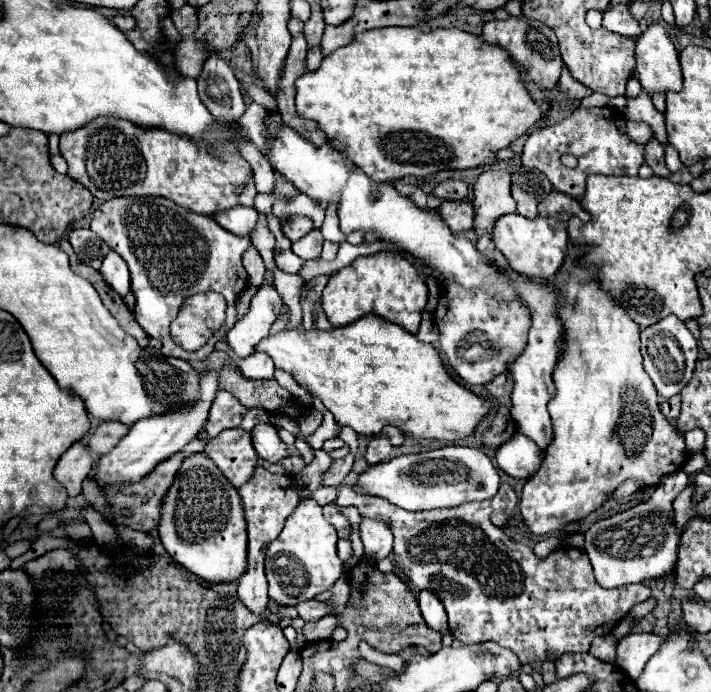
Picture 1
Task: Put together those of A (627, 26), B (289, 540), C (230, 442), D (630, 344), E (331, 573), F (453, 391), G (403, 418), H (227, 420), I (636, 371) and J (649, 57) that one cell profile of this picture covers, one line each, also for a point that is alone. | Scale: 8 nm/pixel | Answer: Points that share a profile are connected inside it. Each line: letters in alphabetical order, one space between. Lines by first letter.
A
B E
C
D I
F G
H
J

